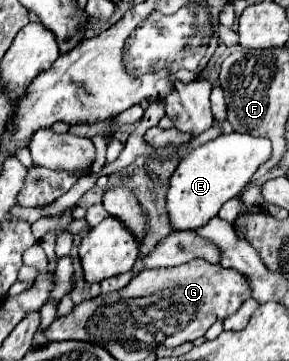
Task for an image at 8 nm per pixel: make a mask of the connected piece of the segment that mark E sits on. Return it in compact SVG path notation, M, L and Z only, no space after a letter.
M232 133L232 135L220 135L218 139L200 145L196 149L192 149L176 167L176 171L170 177L170 187L166 193L166 215L168 215L168 223L172 231L196 231L202 225L206 225L212 217L218 215L220 207L232 199L238 197L242 193L242 189L246 187L246 183L250 181L250 177L256 173L256 169L270 159L272 153L272 143L266 137L252 137L248 133Z

